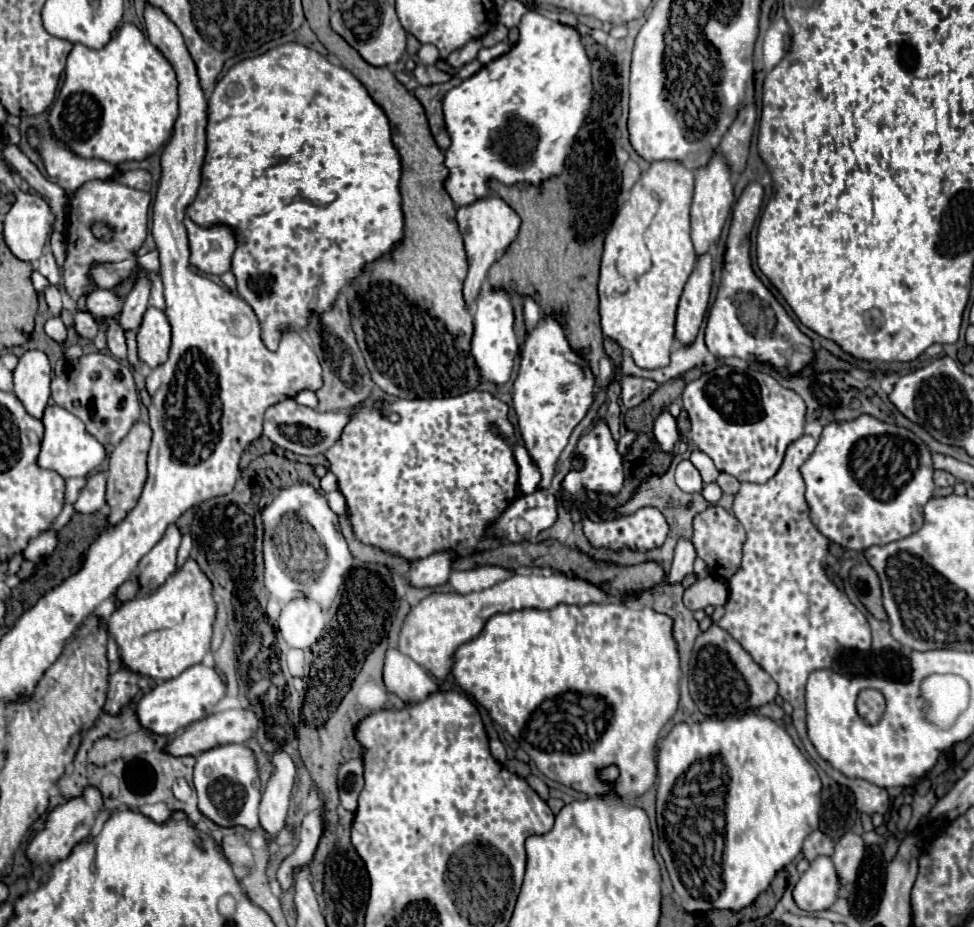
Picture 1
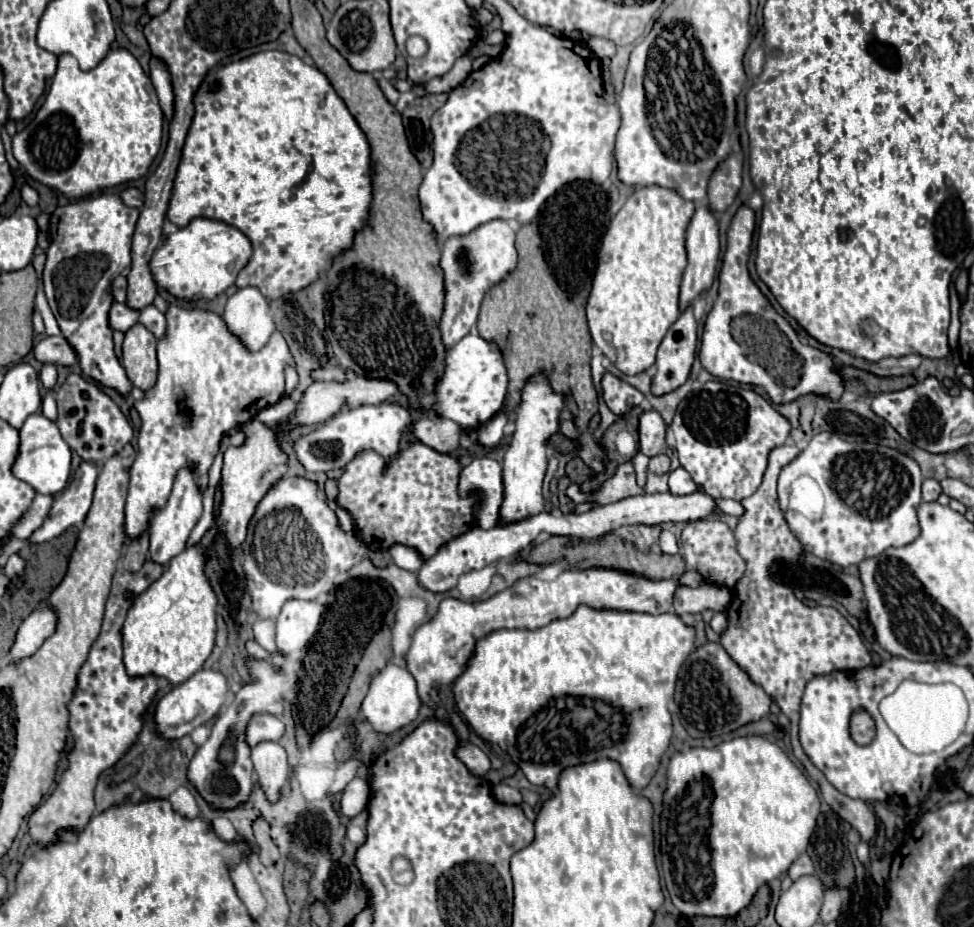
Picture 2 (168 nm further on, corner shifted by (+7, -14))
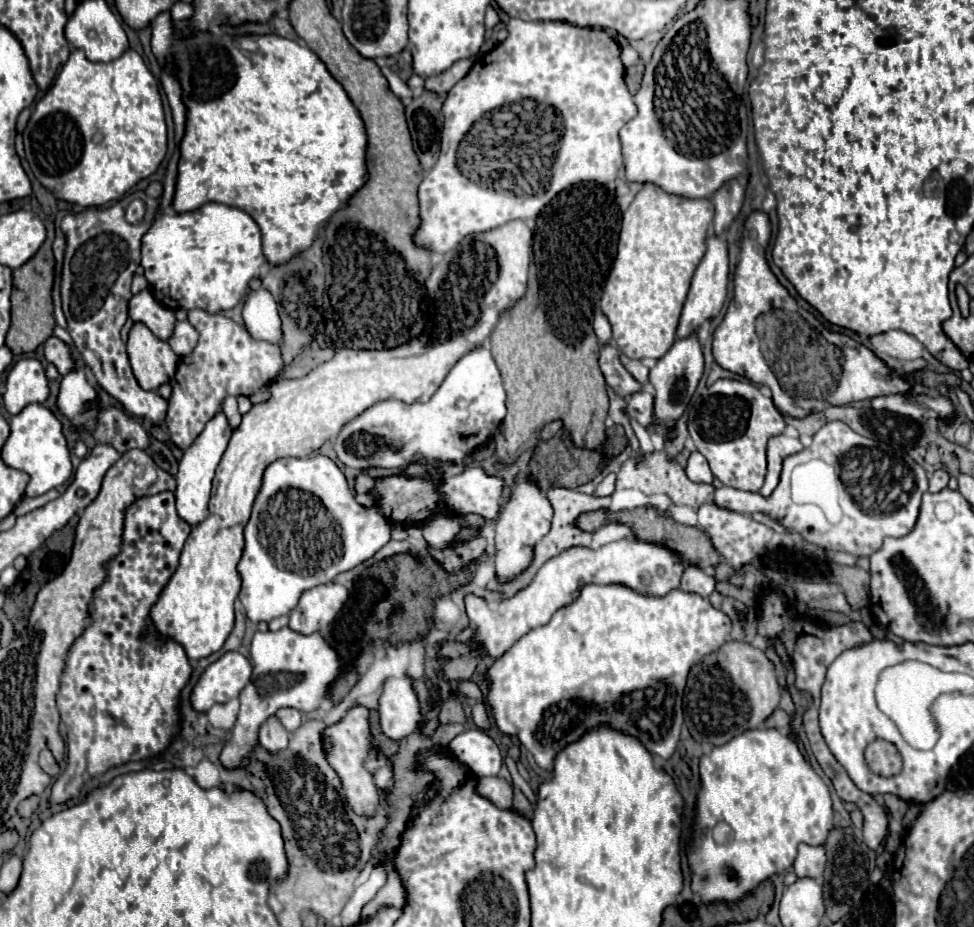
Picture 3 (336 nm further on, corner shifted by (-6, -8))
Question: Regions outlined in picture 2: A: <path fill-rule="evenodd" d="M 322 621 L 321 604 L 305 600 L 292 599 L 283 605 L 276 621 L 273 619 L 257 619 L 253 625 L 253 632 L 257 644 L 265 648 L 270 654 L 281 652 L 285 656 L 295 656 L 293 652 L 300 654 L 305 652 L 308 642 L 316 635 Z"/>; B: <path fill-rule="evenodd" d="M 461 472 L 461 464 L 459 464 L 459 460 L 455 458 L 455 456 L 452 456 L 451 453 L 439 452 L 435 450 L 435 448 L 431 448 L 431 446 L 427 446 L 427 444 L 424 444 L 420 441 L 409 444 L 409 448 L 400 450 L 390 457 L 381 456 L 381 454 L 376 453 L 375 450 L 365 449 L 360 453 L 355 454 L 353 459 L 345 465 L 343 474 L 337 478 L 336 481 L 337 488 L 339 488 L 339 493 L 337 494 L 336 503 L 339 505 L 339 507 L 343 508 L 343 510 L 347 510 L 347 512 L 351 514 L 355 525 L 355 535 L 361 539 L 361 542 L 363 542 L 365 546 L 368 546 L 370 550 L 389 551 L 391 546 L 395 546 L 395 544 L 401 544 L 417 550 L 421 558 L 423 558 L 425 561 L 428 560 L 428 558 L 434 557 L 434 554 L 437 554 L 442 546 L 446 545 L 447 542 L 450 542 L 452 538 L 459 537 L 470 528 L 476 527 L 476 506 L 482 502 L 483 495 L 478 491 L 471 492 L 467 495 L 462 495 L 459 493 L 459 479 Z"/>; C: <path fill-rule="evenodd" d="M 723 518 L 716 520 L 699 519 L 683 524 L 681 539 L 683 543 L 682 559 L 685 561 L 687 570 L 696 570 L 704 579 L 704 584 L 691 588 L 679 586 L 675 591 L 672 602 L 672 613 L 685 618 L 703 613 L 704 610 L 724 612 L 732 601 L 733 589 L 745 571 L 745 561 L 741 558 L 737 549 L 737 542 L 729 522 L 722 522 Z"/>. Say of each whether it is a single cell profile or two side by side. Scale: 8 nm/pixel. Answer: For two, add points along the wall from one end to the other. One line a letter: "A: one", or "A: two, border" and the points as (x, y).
A: two, border (276, 621), (275, 648), (277, 651)
B: one
C: two, border (704, 583), (724, 585), (732, 590)

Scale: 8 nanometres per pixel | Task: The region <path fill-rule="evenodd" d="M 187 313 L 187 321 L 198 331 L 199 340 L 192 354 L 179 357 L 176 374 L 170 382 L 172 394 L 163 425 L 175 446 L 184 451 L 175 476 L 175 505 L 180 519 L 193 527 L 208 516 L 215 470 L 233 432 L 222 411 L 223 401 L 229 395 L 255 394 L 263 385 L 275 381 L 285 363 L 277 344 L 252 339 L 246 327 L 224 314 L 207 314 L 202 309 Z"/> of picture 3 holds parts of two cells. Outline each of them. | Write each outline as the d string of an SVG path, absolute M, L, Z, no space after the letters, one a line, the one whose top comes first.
M202 309L187 313L187 321L198 331L199 340L192 354L179 357L176 374L170 382L172 394L163 422L175 446L183 451L192 445L208 420L223 410L222 404L227 396L250 397L263 385L275 381L285 364L277 344L252 339L246 327L224 314L207 314Z
M223 411L217 412L208 420L192 445L184 450L184 456L179 460L178 473L175 476L175 505L180 519L185 520L190 527L196 526L208 516L208 501L212 493L215 470L226 451L232 432L226 414Z

